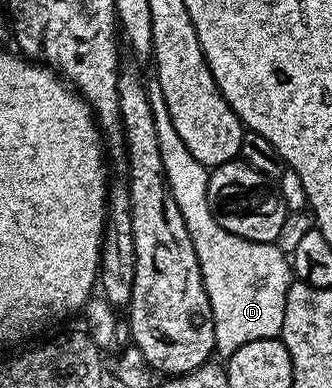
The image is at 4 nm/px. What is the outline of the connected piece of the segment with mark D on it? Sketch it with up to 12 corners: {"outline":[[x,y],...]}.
{"outline":[[153,79],[159,155],[199,259],[216,352],[280,338],[290,258],[219,227],[209,169]]}

